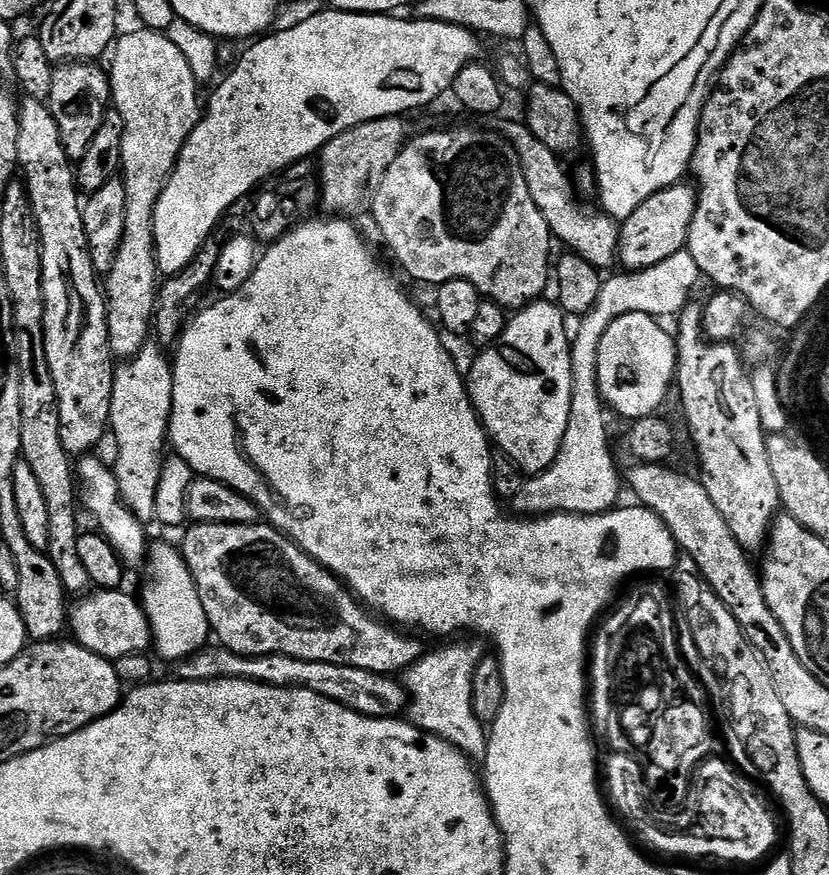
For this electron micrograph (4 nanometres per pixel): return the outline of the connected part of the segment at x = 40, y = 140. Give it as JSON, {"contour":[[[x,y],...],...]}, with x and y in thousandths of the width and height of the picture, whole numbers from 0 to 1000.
{"contour":[[[30,113],[28,118],[22,123],[24,135],[23,191],[34,200],[31,218],[35,226],[39,227],[39,239],[48,264],[51,318],[70,318],[70,320],[51,320],[55,414],[63,425],[68,442],[68,463],[72,479],[75,510],[80,510],[83,521],[95,523],[110,518],[115,513],[111,511],[124,501],[125,494],[128,498],[131,493],[135,479],[138,408],[134,398],[121,395],[118,407],[116,407],[116,400],[111,400],[106,402],[106,411],[97,411],[97,400],[89,386],[94,384],[94,363],[89,361],[84,366],[84,368],[92,368],[92,375],[84,379],[84,368],[80,366],[82,343],[77,341],[80,336],[77,336],[72,299],[80,299],[82,288],[89,288],[92,293],[94,286],[106,286],[106,273],[101,266],[99,224],[92,213],[88,184],[83,183],[75,167],[70,139],[65,139],[62,123],[51,114]]]}

